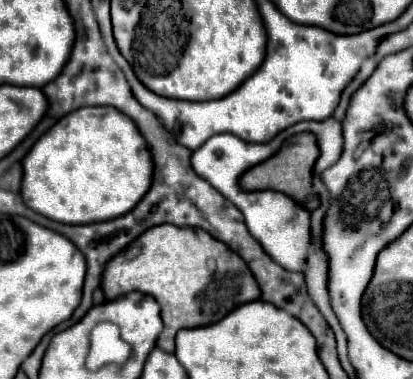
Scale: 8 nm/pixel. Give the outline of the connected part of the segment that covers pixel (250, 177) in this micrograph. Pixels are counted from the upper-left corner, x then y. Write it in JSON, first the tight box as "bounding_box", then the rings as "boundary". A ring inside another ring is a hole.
{"bounding_box":[239,132,319,210],"boundary":[[[309,132],[303,134],[295,134],[291,138],[287,138],[283,142],[283,146],[265,162],[249,168],[247,172],[243,172],[243,176],[239,178],[239,186],[243,190],[275,190],[275,192],[283,192],[289,198],[293,198],[297,204],[301,204],[307,210],[313,210],[319,206],[319,198],[313,194],[311,190],[311,168],[317,160],[319,148],[315,144],[315,136]]]}

